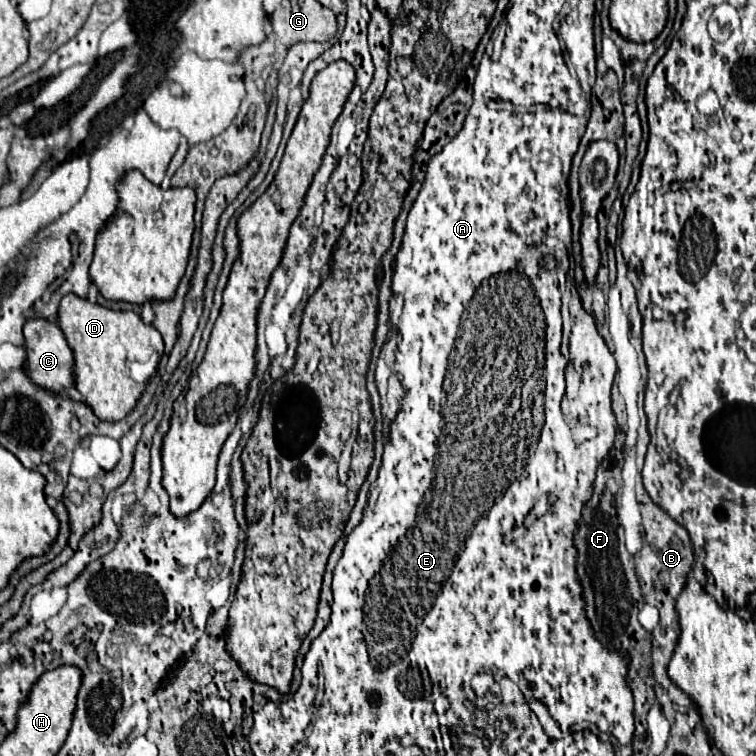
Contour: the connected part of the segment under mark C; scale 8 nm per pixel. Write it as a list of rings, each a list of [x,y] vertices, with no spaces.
[[[36,318],[28,320],[24,324],[24,350],[26,350],[26,364],[28,364],[28,376],[34,384],[52,390],[52,392],[64,392],[76,386],[76,362],[74,352],[68,346],[60,326],[56,322]]]

